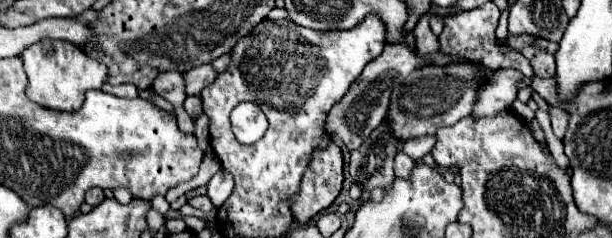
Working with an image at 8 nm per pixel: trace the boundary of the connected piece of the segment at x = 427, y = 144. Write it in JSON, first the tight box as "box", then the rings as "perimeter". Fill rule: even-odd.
{"box":[401,135,435,159],"perimeter":[[[427,135],[427,137],[419,137],[419,139],[409,139],[403,143],[401,151],[407,153],[411,159],[423,159],[435,145],[435,137],[433,135]]]}

